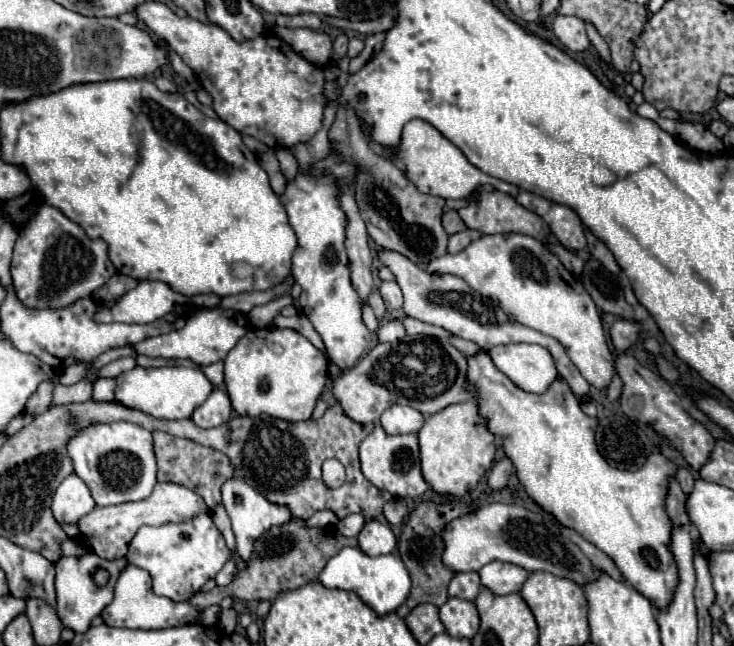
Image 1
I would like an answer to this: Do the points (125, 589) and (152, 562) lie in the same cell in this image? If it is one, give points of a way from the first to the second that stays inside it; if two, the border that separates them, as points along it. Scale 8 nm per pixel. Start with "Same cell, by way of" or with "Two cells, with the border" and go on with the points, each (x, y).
Two cells, with the border (129, 564), (144, 569), (144, 571), (150, 574), (153, 590), (156, 595), (167, 597), (177, 602), (190, 600)

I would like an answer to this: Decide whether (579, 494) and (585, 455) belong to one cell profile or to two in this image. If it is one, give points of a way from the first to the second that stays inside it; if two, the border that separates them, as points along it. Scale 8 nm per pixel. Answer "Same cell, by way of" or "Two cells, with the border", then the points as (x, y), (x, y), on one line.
Same cell, by way of (581, 474)

